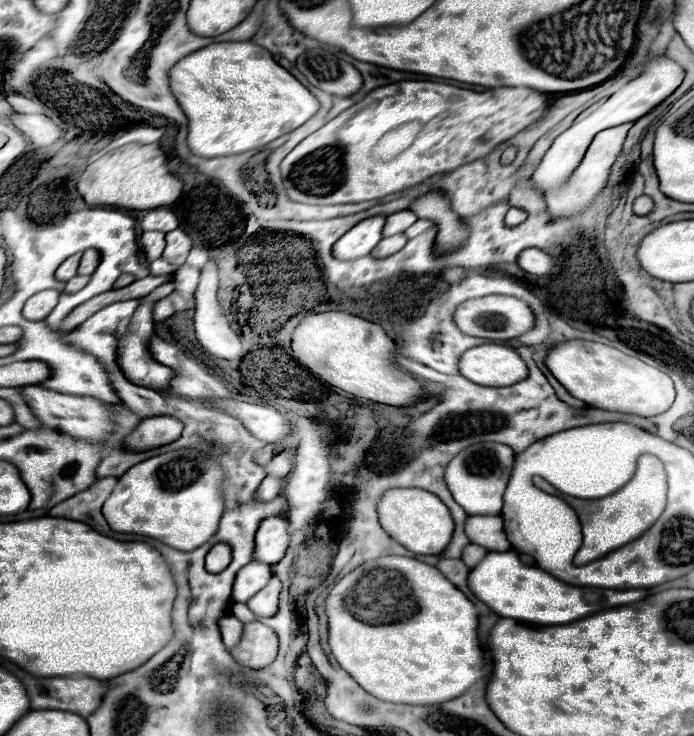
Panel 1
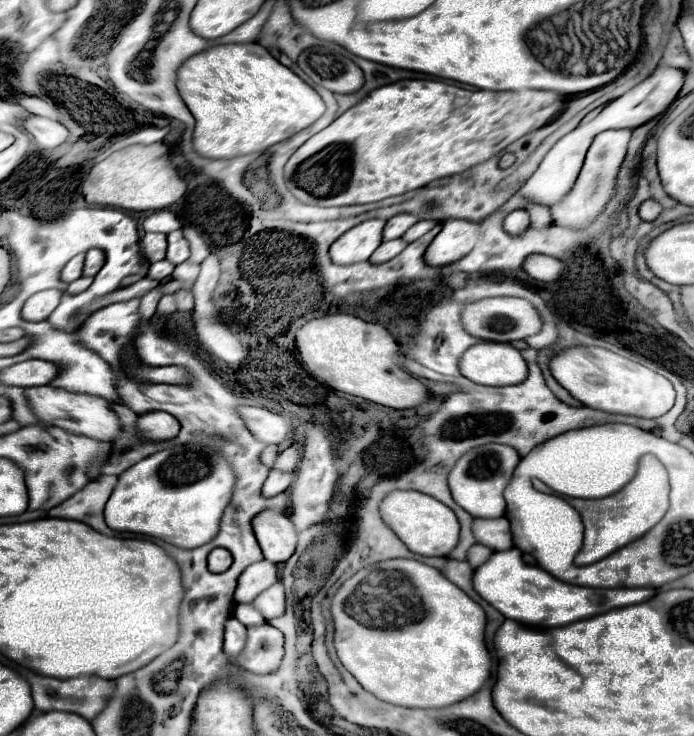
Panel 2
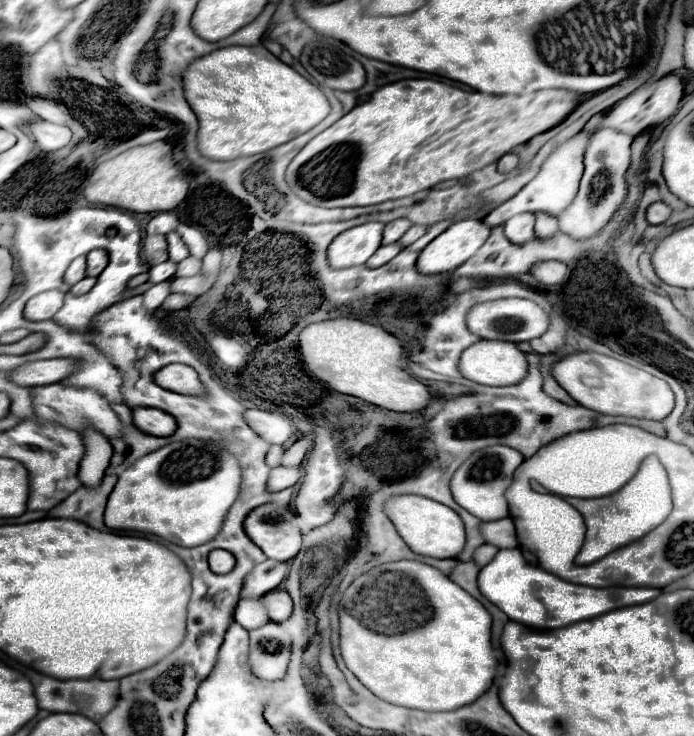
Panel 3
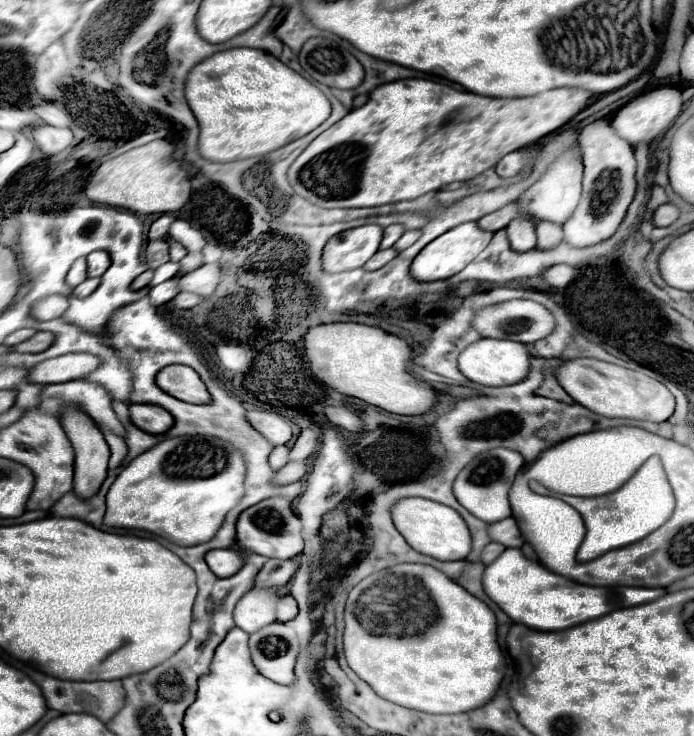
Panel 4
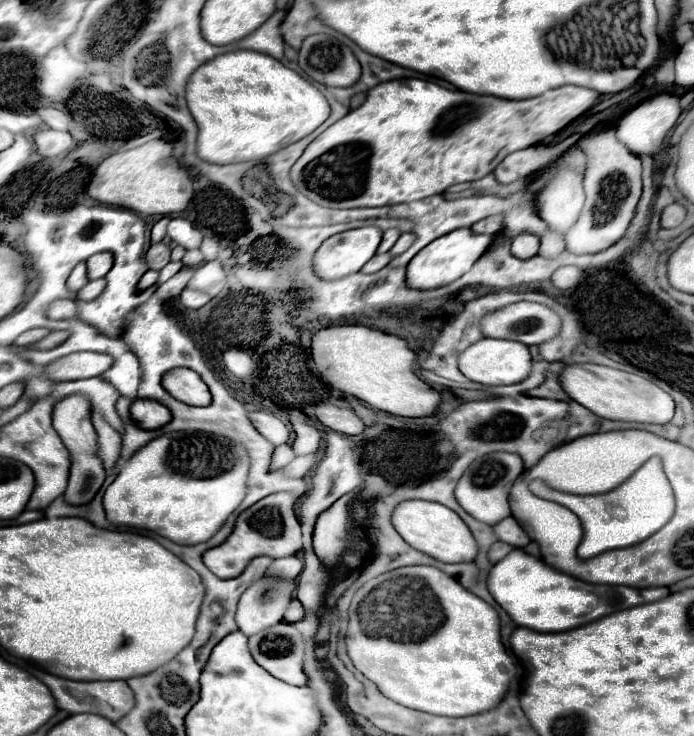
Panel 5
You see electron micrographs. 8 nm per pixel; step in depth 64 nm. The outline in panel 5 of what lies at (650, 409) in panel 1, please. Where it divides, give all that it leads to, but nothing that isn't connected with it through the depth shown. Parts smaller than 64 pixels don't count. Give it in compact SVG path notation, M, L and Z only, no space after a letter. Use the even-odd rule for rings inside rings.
M574 364L566 366L560 374L560 382L564 392L606 420L622 420L622 422L640 422L640 424L668 424L674 416L674 400L660 390L656 384L638 378L634 374L626 374L614 368L594 366L594 364Z

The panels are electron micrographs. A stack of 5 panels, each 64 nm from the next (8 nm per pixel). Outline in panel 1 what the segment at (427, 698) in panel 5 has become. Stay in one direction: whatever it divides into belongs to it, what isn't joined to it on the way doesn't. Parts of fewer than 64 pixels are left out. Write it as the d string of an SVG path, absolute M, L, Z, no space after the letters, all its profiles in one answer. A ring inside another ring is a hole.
M384 556L358 566L332 588L326 614L334 658L378 700L444 704L484 678L476 606L438 568L416 558Z

